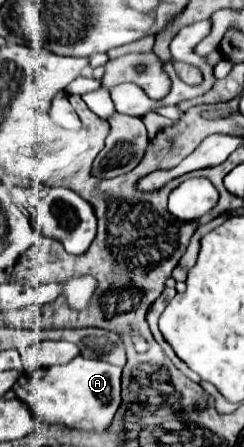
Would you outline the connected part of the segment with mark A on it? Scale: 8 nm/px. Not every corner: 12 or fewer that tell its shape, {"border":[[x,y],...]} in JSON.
{"border":[[74,357],[16,383],[42,423],[106,429],[122,367]]}

